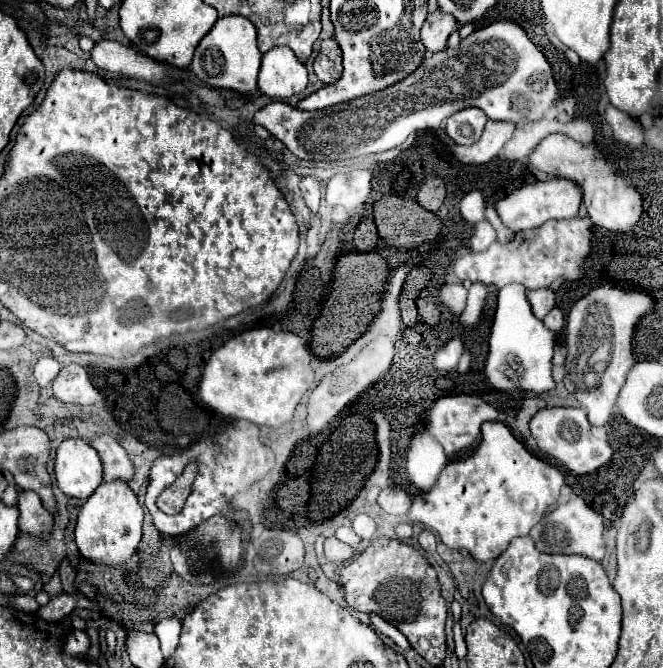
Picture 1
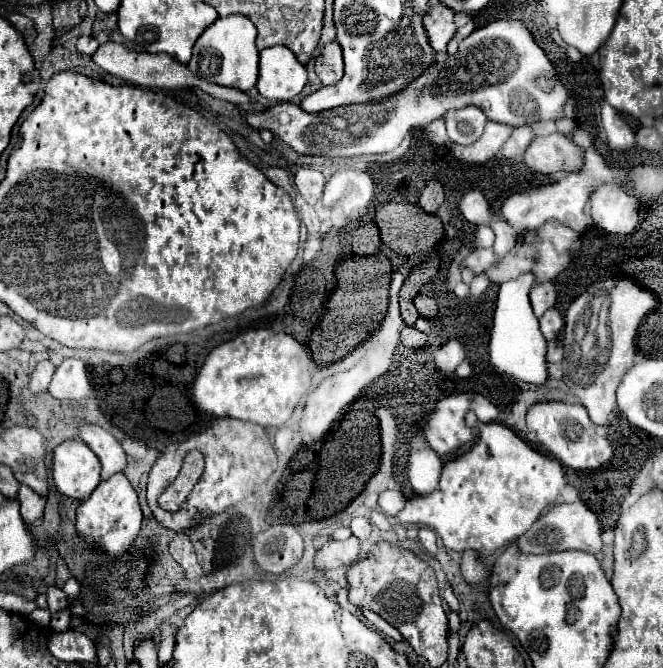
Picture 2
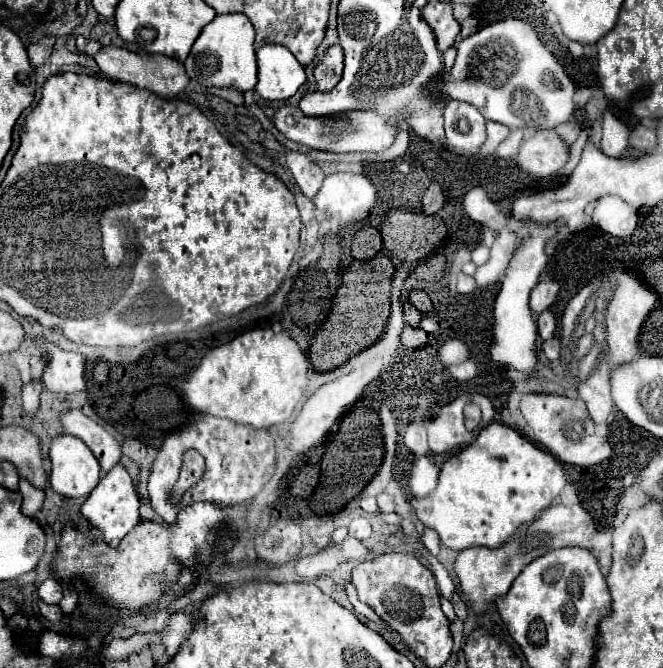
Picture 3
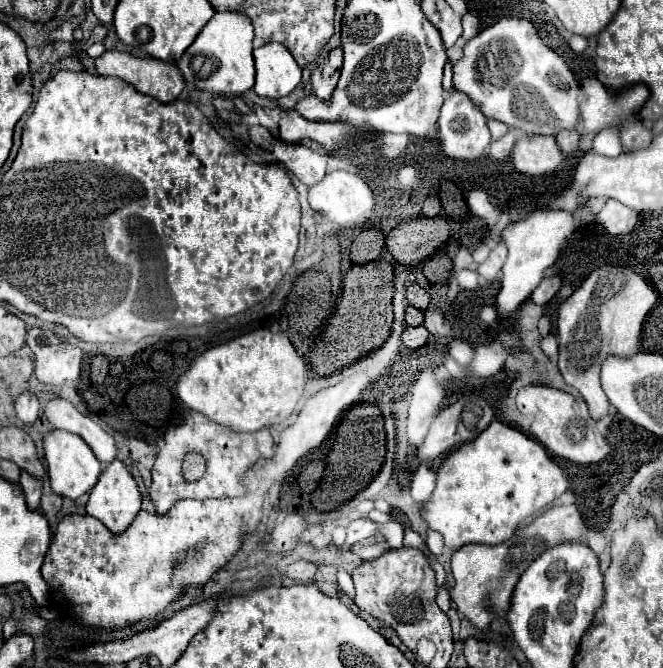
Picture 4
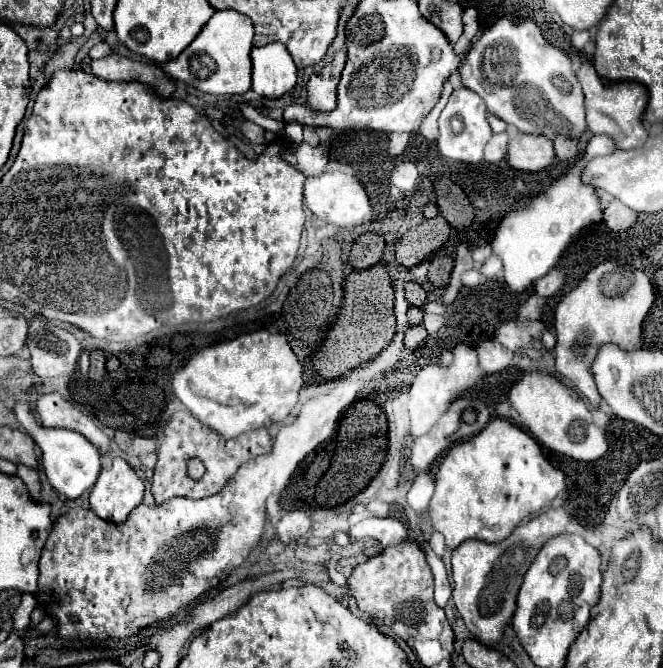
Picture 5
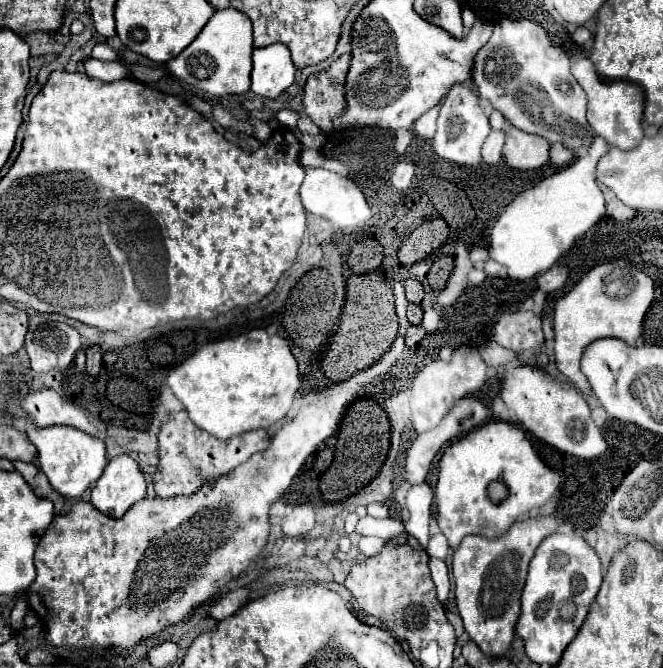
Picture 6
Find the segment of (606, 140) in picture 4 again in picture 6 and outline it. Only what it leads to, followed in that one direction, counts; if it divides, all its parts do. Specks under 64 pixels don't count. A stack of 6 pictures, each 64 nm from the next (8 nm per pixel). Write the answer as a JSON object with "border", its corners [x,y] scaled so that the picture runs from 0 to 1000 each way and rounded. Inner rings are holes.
{"border":[[[905,204],[887,222],[887,231],[869,237],[866,246],[833,260],[775,296],[742,341],[739,386],[763,398],[766,416],[790,422],[830,404],[839,389],[878,356],[914,317],[911,293],[896,266],[896,246],[917,228],[917,213]]]}

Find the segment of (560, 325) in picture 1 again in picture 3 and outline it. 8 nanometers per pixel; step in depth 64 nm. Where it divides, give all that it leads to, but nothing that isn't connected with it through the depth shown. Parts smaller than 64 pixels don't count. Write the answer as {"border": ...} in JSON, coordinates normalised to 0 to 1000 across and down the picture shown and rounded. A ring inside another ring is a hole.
{"border":[[[825,463],[813,472],[810,491],[817,509],[827,509],[827,506],[833,506],[839,500],[840,479],[831,464]]]}

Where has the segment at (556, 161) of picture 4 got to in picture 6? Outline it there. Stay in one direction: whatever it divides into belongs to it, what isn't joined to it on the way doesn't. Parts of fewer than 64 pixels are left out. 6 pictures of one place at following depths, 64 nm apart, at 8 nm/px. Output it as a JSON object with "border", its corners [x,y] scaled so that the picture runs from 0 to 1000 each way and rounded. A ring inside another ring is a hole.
{"border":[[[769,189],[760,216],[760,240],[778,254],[808,254],[827,243],[827,213]]]}

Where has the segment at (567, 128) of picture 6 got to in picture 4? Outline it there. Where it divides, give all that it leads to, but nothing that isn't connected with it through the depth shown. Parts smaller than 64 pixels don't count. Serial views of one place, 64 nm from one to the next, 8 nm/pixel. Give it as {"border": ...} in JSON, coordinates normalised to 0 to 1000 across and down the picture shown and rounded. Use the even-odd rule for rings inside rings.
{"border":[[[757,27],[709,57],[697,75],[697,87],[685,96],[682,129],[685,135],[700,138],[733,177],[754,180],[799,201],[836,201],[848,192],[860,195],[869,192],[875,177],[869,150],[875,129],[866,120],[866,111],[860,108],[854,93],[817,63],[808,42],[787,27]]]}

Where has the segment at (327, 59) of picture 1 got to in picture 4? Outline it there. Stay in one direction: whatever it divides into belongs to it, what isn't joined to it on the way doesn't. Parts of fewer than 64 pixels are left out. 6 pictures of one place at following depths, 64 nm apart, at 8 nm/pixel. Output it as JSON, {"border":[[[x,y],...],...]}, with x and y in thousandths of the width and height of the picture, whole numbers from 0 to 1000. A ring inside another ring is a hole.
{"border":[[[504,72],[492,90],[471,108],[471,141],[480,147],[498,147],[516,105],[516,75]]]}

